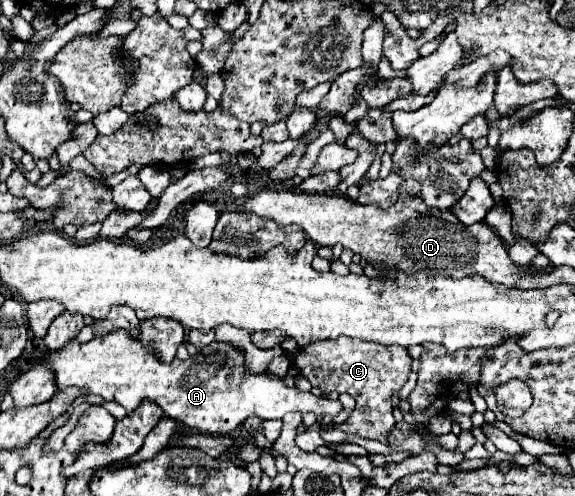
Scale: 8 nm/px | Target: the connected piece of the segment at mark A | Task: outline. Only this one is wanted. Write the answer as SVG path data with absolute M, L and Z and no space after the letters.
M114 330L86 344L72 340L64 350L46 354L46 360L56 372L60 390L78 386L104 400L116 400L128 412L132 412L142 398L150 398L166 412L166 418L210 434L230 434L252 416L260 420L280 420L288 412L312 412L320 420L324 416L336 416L342 410L340 400L318 398L312 392L290 388L282 378L268 376L266 372L246 372L242 350L234 350L232 344L218 340L204 346L204 354L198 352L188 360L174 358L172 364L164 364L150 346L142 346L126 330Z

